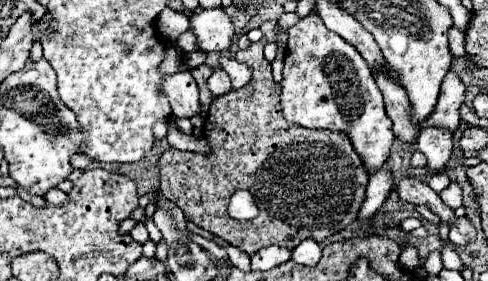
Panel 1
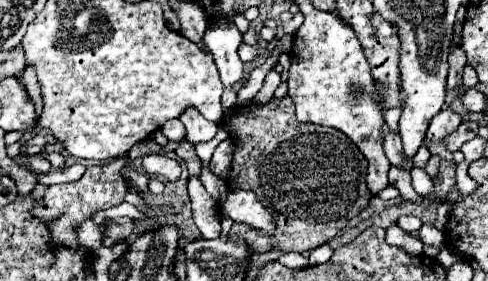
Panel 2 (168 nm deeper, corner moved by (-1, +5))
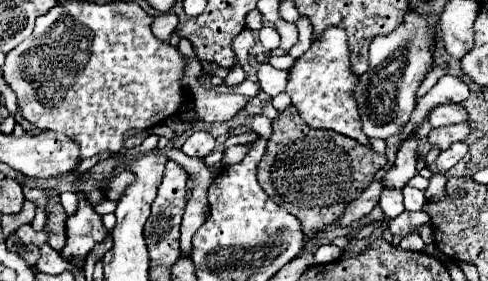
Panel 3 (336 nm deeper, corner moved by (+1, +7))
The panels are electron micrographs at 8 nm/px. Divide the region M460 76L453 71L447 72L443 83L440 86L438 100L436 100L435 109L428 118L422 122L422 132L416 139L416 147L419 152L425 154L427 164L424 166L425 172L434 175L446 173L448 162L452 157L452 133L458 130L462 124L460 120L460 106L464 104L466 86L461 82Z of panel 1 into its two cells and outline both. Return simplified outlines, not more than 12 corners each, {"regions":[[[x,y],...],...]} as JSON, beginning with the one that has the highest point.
{"regions":[[[447,72],[422,127],[458,130],[466,86]],[[422,127],[416,147],[431,175],[446,173],[453,148],[448,131]]]}

